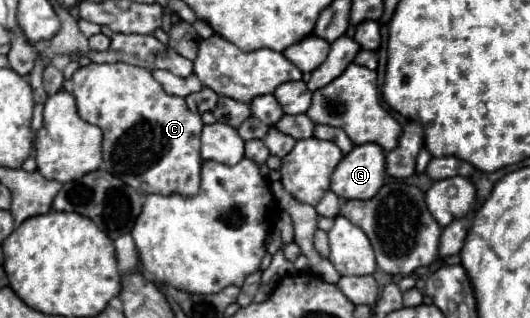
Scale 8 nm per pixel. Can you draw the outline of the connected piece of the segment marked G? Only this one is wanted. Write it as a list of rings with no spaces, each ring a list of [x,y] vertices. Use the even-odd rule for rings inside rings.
[[[375,143],[353,147],[331,175],[331,191],[341,199],[371,199],[385,179],[385,151]]]

